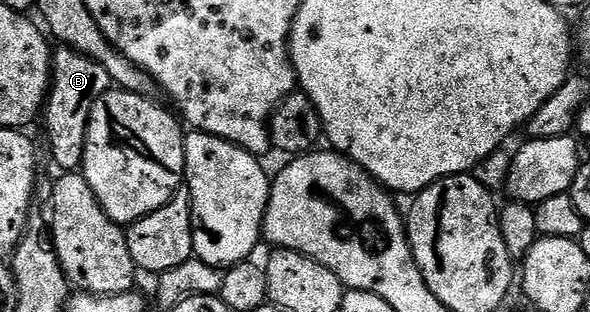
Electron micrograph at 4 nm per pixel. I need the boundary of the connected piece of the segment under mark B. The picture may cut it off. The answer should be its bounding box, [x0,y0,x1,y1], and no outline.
[42,47,113,173]

